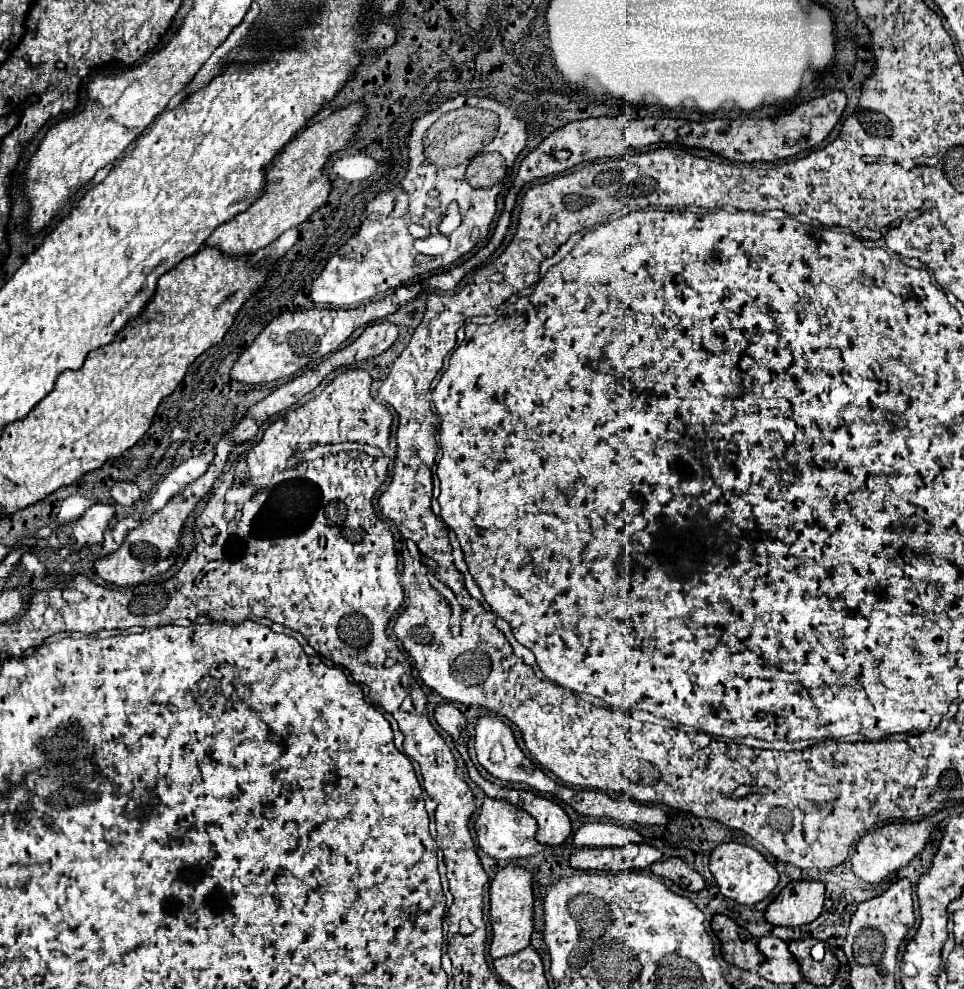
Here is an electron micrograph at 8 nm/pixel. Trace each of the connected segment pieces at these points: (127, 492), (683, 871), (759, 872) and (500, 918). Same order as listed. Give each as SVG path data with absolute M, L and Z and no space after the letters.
M117 482L113 488L111 488L111 496L117 504L123 504L123 506L133 506L139 498L141 498L141 492L137 488L135 482Z
M669 858L663 862L655 862L651 866L651 872L663 878L669 878L681 888L687 888L691 892L699 892L705 886L703 876L693 866L689 866L683 858Z
M727 842L727 844L719 844L709 858L709 868L719 884L719 890L723 896L739 902L739 904L747 904L753 906L757 902L761 902L765 896L769 896L769 892L777 886L779 882L779 874L775 870L775 866L771 862L765 860L765 856L761 852L757 852L755 848L749 848L745 844L737 844L737 842Z
M507 864L505 868L499 868L495 878L489 886L489 922L493 928L493 940L491 940L491 958L501 958L515 954L529 946L529 938L533 932L533 888L531 888L531 874L515 864Z

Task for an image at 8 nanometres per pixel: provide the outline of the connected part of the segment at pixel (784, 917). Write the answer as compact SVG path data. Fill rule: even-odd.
M815 880L789 882L767 906L765 918L775 926L803 926L813 922L825 900L825 884Z

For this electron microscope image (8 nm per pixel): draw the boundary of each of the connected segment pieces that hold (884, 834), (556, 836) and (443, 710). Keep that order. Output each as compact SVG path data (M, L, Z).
M933 816L921 820L921 822L903 822L903 824L885 824L881 828L875 828L871 832L867 832L855 846L855 854L851 858L851 866L853 872L867 880L867 882L881 882L883 878L887 878L891 872L907 866L911 862L913 856L917 856L925 844L929 842L931 836L931 824Z
M521 790L517 806L523 808L525 812L529 812L537 820L537 824L539 824L537 842L557 846L557 844L565 842L565 838L571 834L569 816L553 800L535 796L533 792L527 792L527 790Z
M443 702L443 704L437 704L435 708L435 720L437 724L449 732L449 735L456 742L460 734L463 734L463 728L465 728L465 718L463 714L449 702Z

